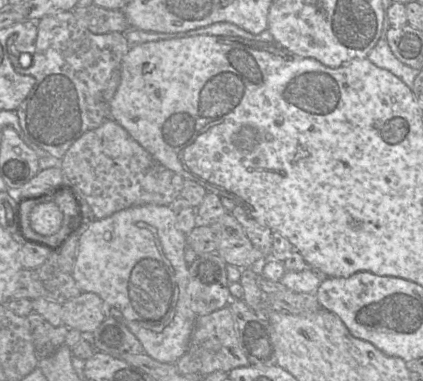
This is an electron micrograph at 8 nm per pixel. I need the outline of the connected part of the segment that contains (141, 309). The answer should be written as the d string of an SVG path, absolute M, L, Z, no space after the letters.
M135 206L118 211L109 217L96 219L87 224L83 224L74 268L72 271L72 277L82 292L95 293L102 299L103 312L105 316L113 318L125 325L141 342L144 347L144 353L162 363L175 364L175 362L188 350L190 336L197 318L197 314L191 308L191 299L187 293L189 273L187 267L188 265L184 256L186 246L187 235L177 228L175 216L170 206Z

